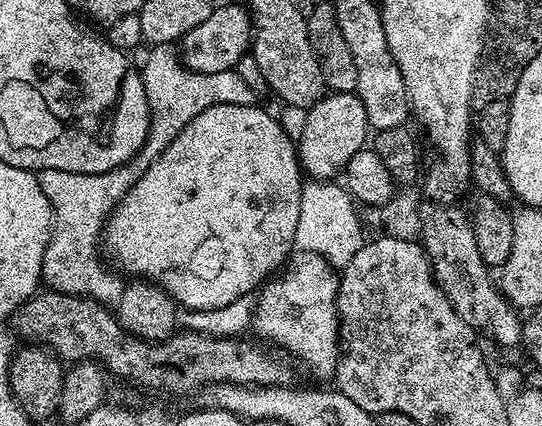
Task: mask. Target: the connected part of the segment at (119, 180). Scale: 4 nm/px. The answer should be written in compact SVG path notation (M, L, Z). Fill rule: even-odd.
M165 45L154 46L150 50L151 54L148 55L147 62L141 65L141 76L151 112L151 122L145 143L137 151L137 155L133 155L133 159L129 159L129 163L125 163L121 167L113 167L113 171L104 173L74 173L56 169L38 170L37 176L41 183L41 191L51 204L51 237L47 240L43 256L42 280L42 284L50 292L68 293L74 297L88 297L108 307L121 303L124 278L108 268L101 256L103 228L107 226L107 219L115 210L116 203L126 195L129 187L133 187L133 183L137 183L137 179L141 179L141 175L145 175L145 171L149 171L149 167L159 158L161 151L165 151L165 147L169 147L169 143L173 143L173 139L177 135L181 135L181 131L185 131L185 127L189 123L193 123L193 119L197 119L197 115L201 115L201 111L214 105L256 104L257 93L249 87L249 84L245 83L244 79L241 79L241 75L236 71L226 69L216 73L195 73L183 64L177 56L176 50L175 53L173 50L174 48Z

